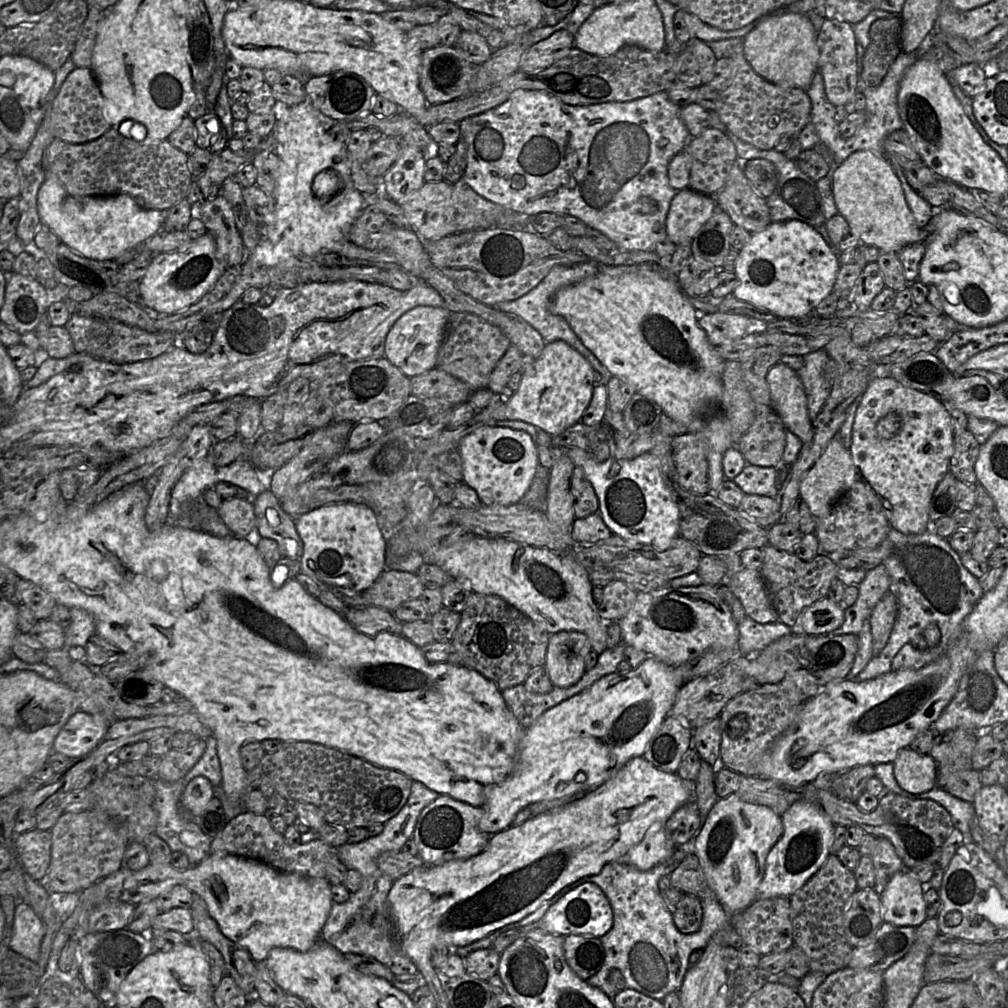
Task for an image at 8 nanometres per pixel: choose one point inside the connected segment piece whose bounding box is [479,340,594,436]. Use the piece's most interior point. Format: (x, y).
(552, 396)

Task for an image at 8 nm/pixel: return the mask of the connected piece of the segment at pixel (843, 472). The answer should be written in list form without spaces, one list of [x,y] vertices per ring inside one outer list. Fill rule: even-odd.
[[[836,435],[801,482],[800,497],[807,504],[814,518],[823,518],[829,515],[834,504],[852,487],[856,479],[857,473],[851,454]]]

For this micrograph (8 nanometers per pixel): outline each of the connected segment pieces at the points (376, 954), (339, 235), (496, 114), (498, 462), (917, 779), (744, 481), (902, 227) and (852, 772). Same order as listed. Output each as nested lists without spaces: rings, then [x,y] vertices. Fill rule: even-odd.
[[[413,780],[411,793],[403,808],[394,817],[384,823],[384,830],[381,834],[375,837],[368,837],[366,840],[356,843],[346,843],[339,847],[337,855],[340,861],[348,870],[357,870],[362,875],[362,886],[355,892],[350,894],[350,898],[344,903],[334,903],[328,919],[322,928],[320,940],[334,946],[343,954],[354,953],[364,956],[370,956],[383,963],[388,964],[391,961],[392,953],[402,953],[398,948],[395,939],[395,932],[392,921],[389,917],[388,893],[393,885],[394,880],[385,875],[377,865],[377,859],[383,852],[400,852],[403,845],[411,839],[417,819],[421,811],[433,802],[440,794],[428,788],[425,784],[418,780]]]
[[[307,98],[299,104],[289,107],[287,118],[276,121],[273,128],[275,154],[279,159],[278,178],[273,191],[274,221],[267,227],[265,235],[261,236],[254,251],[250,253],[249,261],[252,265],[274,267],[290,257],[309,257],[315,256],[321,251],[328,251],[335,243],[348,240],[351,226],[366,208],[364,197],[353,185],[351,163],[345,144],[333,141],[327,133],[327,130],[338,121],[322,114],[313,107]],[[325,169],[332,169],[338,174],[341,188],[334,196],[320,199],[312,193],[311,184],[313,178]]]
[[[516,90],[501,104],[487,111],[469,116],[459,122],[460,137],[467,144],[466,168],[463,179],[454,183],[455,195],[460,202],[478,211],[487,221],[494,221],[495,226],[513,230],[531,230],[525,216],[540,212],[549,212],[560,216],[569,215],[578,218],[610,240],[618,251],[643,250],[654,251],[656,244],[667,237],[667,215],[671,201],[676,195],[668,177],[671,159],[685,149],[691,135],[680,116],[679,107],[673,103],[665,91],[627,102],[604,102],[590,105],[569,105],[557,97],[541,90]]]
[[[483,425],[467,436],[459,446],[463,482],[474,489],[487,507],[509,506],[521,501],[539,466],[537,445],[524,431]]]
[[[909,747],[898,752],[893,771],[899,786],[912,794],[928,792],[937,786],[936,761],[929,754],[918,754]]]
[[[746,464],[732,481],[745,494],[775,498],[777,493],[776,468]]]
[[[868,150],[851,153],[833,174],[833,197],[838,214],[857,232],[860,243],[894,253],[913,243],[926,244],[928,233],[917,226],[887,158]]]
[[[874,765],[857,766],[834,775],[830,790],[839,799],[856,803],[872,777],[875,777]]]

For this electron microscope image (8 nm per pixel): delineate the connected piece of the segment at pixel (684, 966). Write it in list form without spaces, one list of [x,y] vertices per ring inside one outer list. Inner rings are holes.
[[[694,838],[685,844],[677,845],[672,856],[649,870],[639,870],[625,861],[608,862],[594,876],[588,876],[569,885],[552,898],[544,901],[534,912],[522,920],[507,925],[488,936],[464,947],[458,947],[454,954],[466,958],[470,953],[491,948],[498,936],[510,930],[536,923],[542,919],[549,907],[567,891],[583,884],[596,884],[607,897],[613,913],[612,928],[600,938],[604,950],[604,962],[600,970],[585,982],[605,993],[613,1000],[618,991],[609,983],[608,976],[612,969],[618,969],[625,979],[625,989],[633,989],[650,998],[662,1001],[671,992],[678,992],[684,976],[690,967],[690,954],[697,949],[704,949],[718,931],[728,928],[726,946],[736,950],[744,945],[742,938],[731,927],[730,915],[724,910],[715,896],[702,899],[703,917],[699,930],[691,934],[681,933],[675,926],[673,914],[668,911],[659,890],[659,880],[670,875],[684,860],[689,852],[694,851]]]

